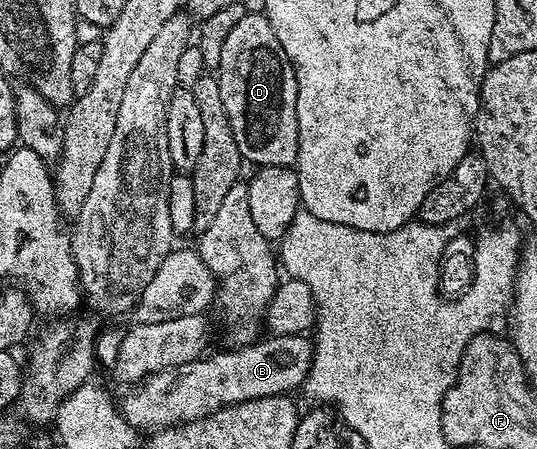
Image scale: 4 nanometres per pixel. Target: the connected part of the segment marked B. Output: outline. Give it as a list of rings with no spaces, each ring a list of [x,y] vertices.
[[[299,334],[267,335],[254,343],[242,347],[233,347],[229,353],[215,353],[212,357],[203,355],[198,360],[191,361],[179,368],[161,370],[147,377],[138,387],[132,388],[131,393],[121,401],[123,418],[136,431],[158,431],[172,429],[184,421],[196,421],[209,413],[216,413],[227,405],[245,403],[262,397],[282,397],[290,394],[290,389],[298,390],[307,380],[311,364],[315,358],[315,347],[310,336]]]

